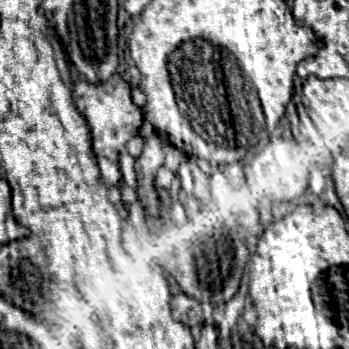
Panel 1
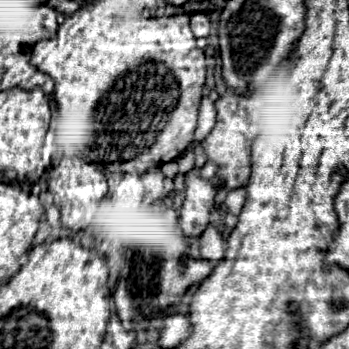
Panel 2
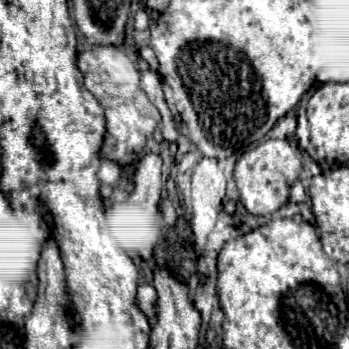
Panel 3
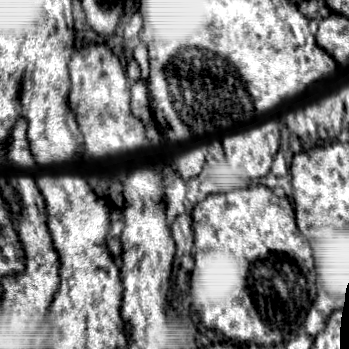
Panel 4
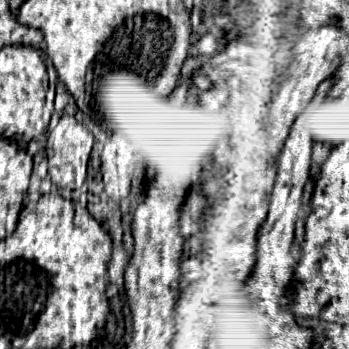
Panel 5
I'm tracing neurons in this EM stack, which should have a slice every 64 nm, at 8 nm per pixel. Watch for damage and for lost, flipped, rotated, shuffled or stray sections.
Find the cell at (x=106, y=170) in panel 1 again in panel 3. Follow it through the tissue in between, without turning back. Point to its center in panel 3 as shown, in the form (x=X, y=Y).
(x=109, y=173)

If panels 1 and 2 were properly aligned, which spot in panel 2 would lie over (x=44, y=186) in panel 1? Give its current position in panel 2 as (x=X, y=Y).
(x=300, y=196)

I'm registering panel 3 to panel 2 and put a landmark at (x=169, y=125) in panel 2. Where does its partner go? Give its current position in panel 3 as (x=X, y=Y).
(x=184, y=98)

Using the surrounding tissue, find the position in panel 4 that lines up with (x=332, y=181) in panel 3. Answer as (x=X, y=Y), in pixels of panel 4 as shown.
(x=313, y=161)

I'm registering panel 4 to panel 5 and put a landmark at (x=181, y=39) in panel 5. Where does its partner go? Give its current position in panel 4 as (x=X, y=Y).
(x=159, y=65)

